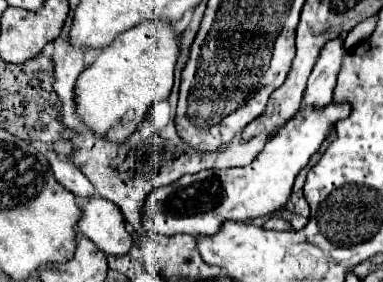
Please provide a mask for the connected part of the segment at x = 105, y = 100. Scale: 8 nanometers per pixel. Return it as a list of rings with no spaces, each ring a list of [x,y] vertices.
[[[145,21],[143,25],[137,25],[135,29],[129,29],[115,37],[115,41],[99,53],[95,63],[87,67],[77,83],[75,83],[75,113],[77,117],[99,137],[113,141],[113,143],[123,143],[133,135],[133,131],[139,127],[139,123],[145,119],[147,111],[159,103],[169,99],[171,87],[173,87],[173,71],[179,55],[179,45],[177,37],[173,35],[173,25],[163,25],[163,23],[151,23]]]

